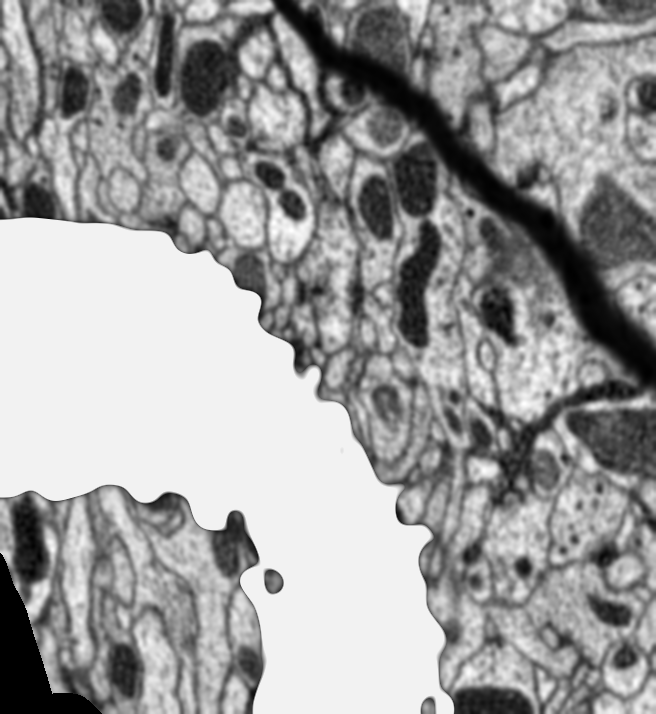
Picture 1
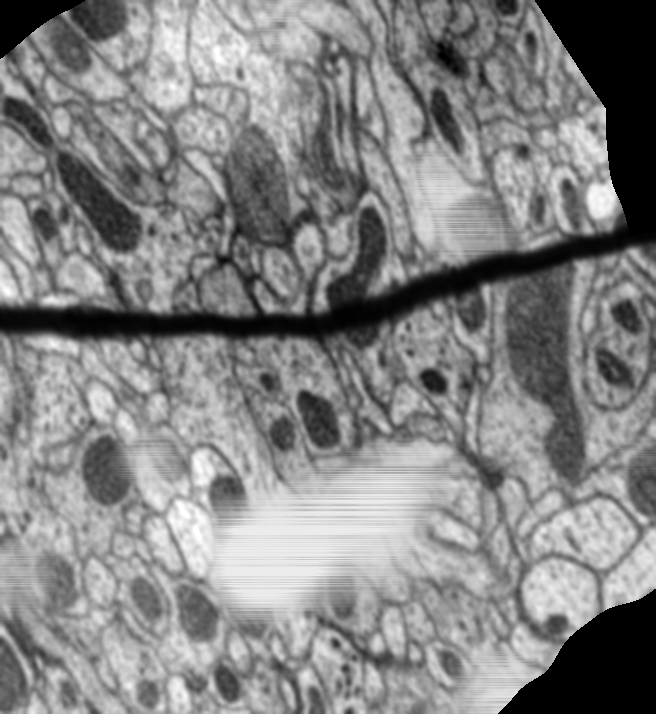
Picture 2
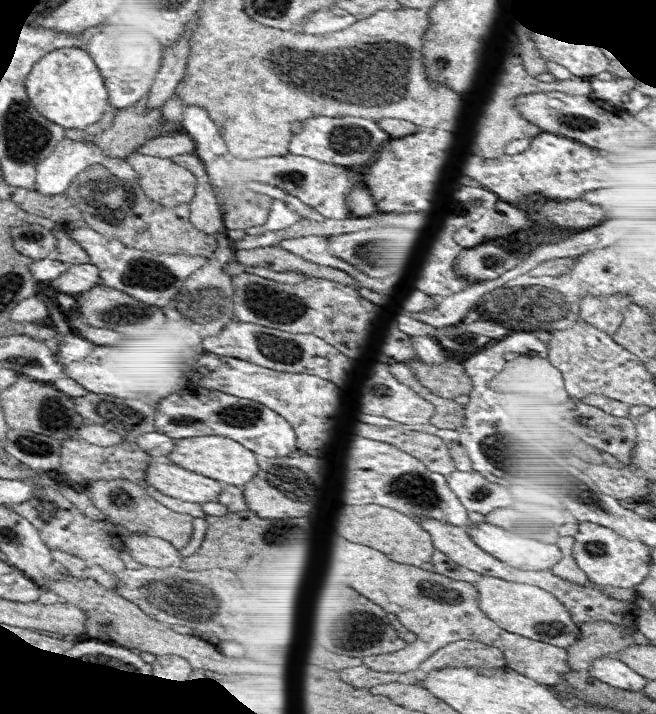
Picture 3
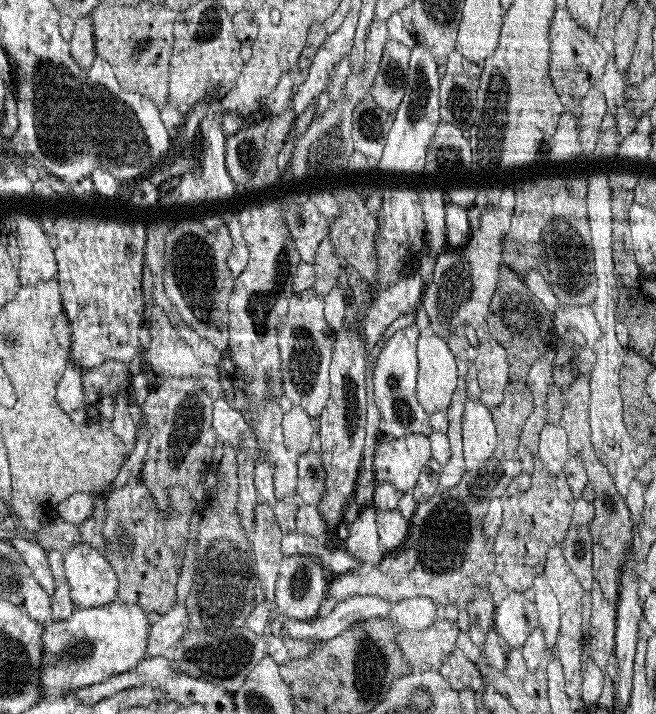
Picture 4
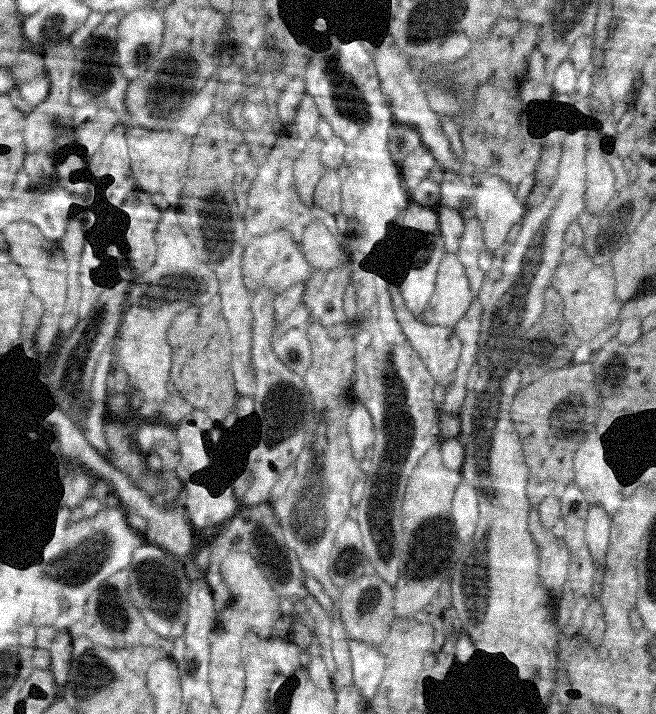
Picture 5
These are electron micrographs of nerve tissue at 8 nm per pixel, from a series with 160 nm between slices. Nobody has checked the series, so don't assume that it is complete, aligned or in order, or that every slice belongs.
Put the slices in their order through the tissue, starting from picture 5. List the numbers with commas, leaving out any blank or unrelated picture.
5, 4, 1, 3, 2

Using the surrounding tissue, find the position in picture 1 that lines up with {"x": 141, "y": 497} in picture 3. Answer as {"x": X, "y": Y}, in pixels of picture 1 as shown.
{"x": 172, "y": 174}

